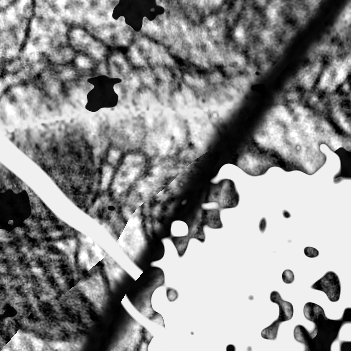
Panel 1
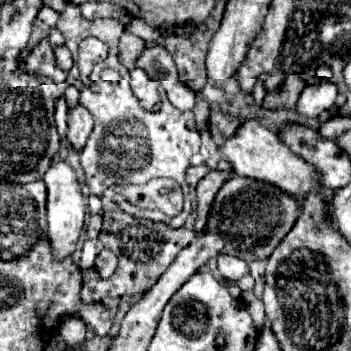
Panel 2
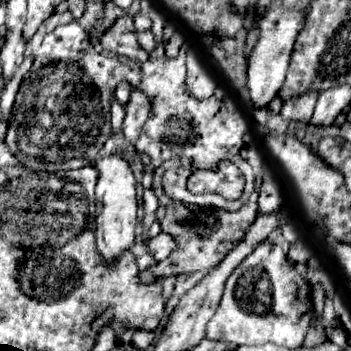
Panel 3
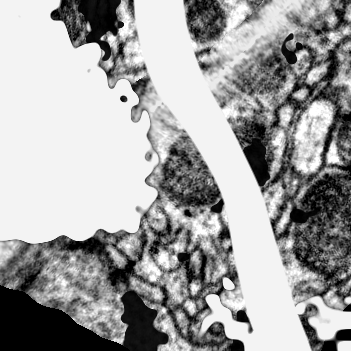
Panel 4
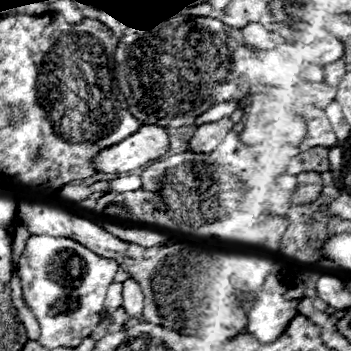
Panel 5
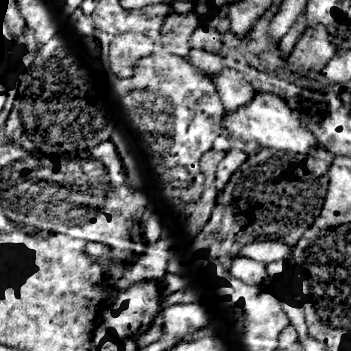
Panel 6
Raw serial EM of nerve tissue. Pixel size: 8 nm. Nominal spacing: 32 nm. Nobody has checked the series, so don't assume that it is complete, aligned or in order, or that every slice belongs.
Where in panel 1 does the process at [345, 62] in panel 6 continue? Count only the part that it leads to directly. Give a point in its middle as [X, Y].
[338, 72]

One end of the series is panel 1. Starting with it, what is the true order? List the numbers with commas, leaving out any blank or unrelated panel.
1, 3, 2, 4, 5, 6

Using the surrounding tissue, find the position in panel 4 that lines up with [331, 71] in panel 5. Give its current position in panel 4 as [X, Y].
[181, 320]

